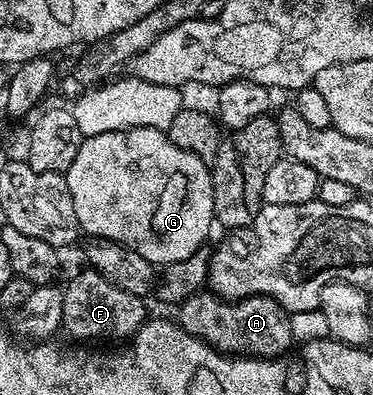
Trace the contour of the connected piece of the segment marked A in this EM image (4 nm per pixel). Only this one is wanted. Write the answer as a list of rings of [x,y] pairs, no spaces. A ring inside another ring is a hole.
[[[203,290],[177,305],[176,312],[177,323],[185,332],[200,338],[217,352],[273,360],[285,357],[289,353],[286,351],[296,344],[290,325],[291,313],[267,296],[249,296],[231,302]]]

